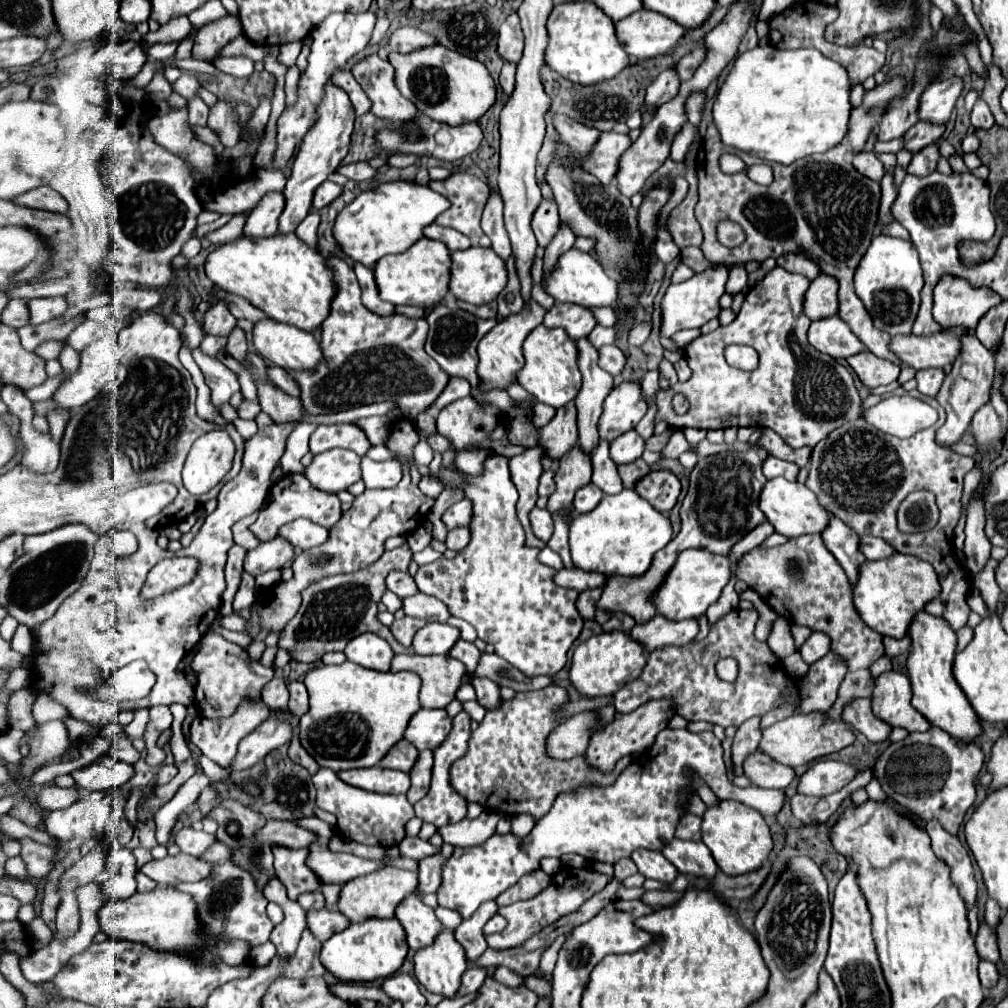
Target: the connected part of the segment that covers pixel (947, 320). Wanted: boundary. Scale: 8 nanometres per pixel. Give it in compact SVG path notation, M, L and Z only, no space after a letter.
M944 275L934 287L932 315L942 327L964 327L974 331L988 309L1000 305L1002 297L992 289L974 289L966 279Z

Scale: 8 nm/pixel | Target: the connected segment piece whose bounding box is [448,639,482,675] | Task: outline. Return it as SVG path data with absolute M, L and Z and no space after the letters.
M458 639L458 643L452 647L452 651L448 653L450 657L456 657L458 661L462 661L466 667L468 667L468 673L474 675L474 669L476 669L476 663L480 661L480 651L476 649L474 643L468 643L464 639Z

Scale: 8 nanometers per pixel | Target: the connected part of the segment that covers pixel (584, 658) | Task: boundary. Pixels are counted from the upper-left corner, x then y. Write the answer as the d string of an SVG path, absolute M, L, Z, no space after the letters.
M620 631L600 633L580 643L574 649L568 679L574 685L574 689L584 697L614 695L620 687L624 687L624 683L630 683L640 675L644 663L646 663L646 653L640 643L630 639L630 635Z

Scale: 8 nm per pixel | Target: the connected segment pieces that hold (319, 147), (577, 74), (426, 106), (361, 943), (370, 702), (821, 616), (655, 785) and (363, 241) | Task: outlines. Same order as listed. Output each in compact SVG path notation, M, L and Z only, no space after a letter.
M328 81L326 85L326 97L322 99L322 103L318 105L318 121L314 123L314 127L308 131L308 135L302 141L302 147L294 159L294 167L292 167L292 175L284 187L284 197L286 197L286 207L280 215L280 225L278 225L278 233L292 233L296 231L298 223L308 215L310 211L310 203L312 203L312 195L316 191L316 187L326 181L326 177L330 173L336 171L336 167L342 163L342 159L348 155L348 147L350 147L350 135L354 129L354 109L350 105L348 95L338 89L336 85L332 85L332 81Z
M594 1L560 3L548 17L550 43L546 49L546 65L572 83L580 85L594 85L616 77L630 61L614 31L614 21L604 11L600 11Z
M442 45L418 49L410 55L390 53L388 61L396 69L396 87L400 93L430 119L448 125L478 121L496 101L496 85L486 65Z
M368 919L364 923L354 923L344 931L332 935L322 945L320 961L340 981L372 983L386 979L388 975L394 975L402 967L408 949L410 947L406 943L404 927L398 919Z
M344 661L342 665L318 665L306 677L304 683L310 695L310 709L300 719L300 743L304 749L316 759L318 765L328 767L332 771L356 769L356 767L374 767L380 759L396 745L408 727L410 717L422 707L418 693L420 693L420 677L412 671L400 673L382 673L364 669L352 661Z
M802 535L796 539L788 539L784 545L772 547L772 549L752 549L748 555L744 555L738 563L738 579L746 581L750 589L754 589L780 617L796 623L806 625L812 631L822 631L830 637L830 651L836 653L848 671L856 669L868 669L876 659L884 655L884 643L882 635L872 631L868 625L862 623L858 617L854 605L852 605L852 587L848 583L848 577L844 575L844 569L836 563L834 555L824 547L820 535Z
M664 729L664 731L660 731L660 735L656 735L656 743L648 751L644 751L640 755L640 759L636 759L628 767L628 771L624 771L618 777L616 785L610 785L606 789L594 787L594 789L576 791L576 793L562 793L554 801L552 811L548 811L548 815L544 815L544 819L538 819L534 829L526 837L516 837L514 833L506 833L506 835L494 833L482 845L464 847L464 849L456 847L452 857L446 861L446 865L442 869L442 885L436 893L438 905L448 907L452 911L458 911L462 915L462 919L468 919L468 917L474 915L474 911L484 901L494 901L508 887L516 885L520 877L540 869L542 857L560 857L560 855L566 855L566 853L578 853L588 861L614 865L616 861L620 861L622 857L628 857L638 847L662 849L666 843L670 843L674 839L678 819L684 815L684 811L678 807L684 801L680 797L680 789L692 791L690 781L684 775L684 767L692 767L708 783L708 787L714 791L716 797L736 799L736 801L760 811L764 817L774 817L780 811L780 807L786 799L786 793L776 791L776 789L760 789L760 787L754 787L754 785L750 785L746 789L732 785L732 781L728 778L723 757L722 743L710 731L706 731L706 733L690 733L688 729Z
M392 181L382 183L372 191L360 193L350 205L346 205L334 223L334 237L342 251L354 261L374 267L384 255L394 255L406 251L422 237L422 229L450 207L450 201L432 191L428 185L418 185L412 181Z

